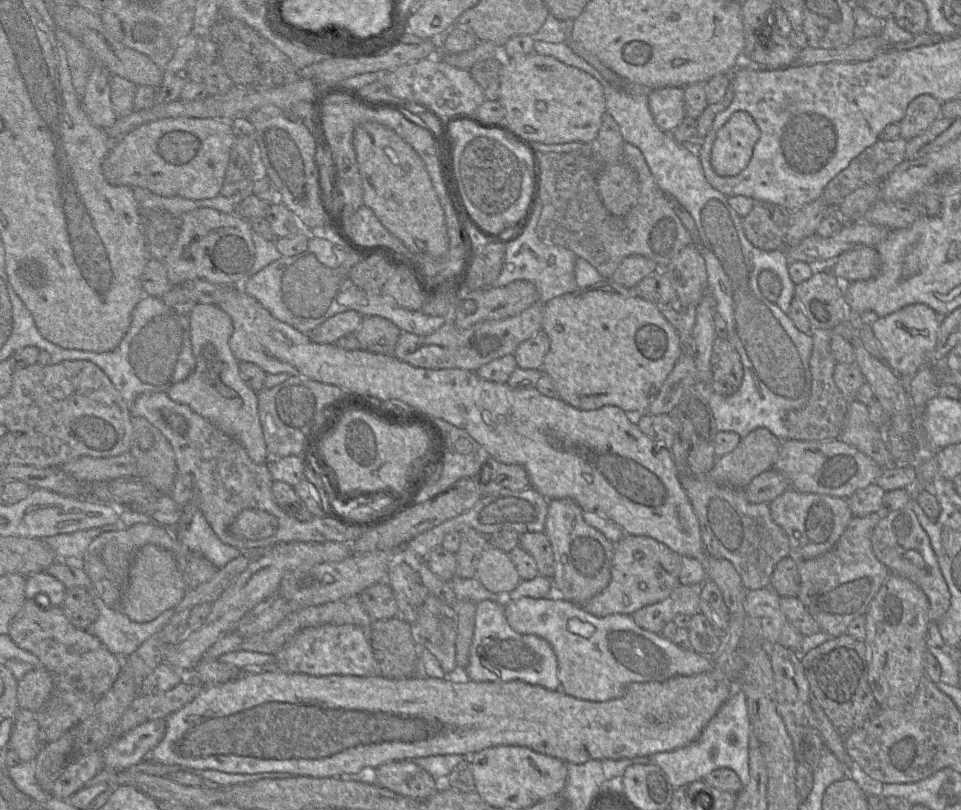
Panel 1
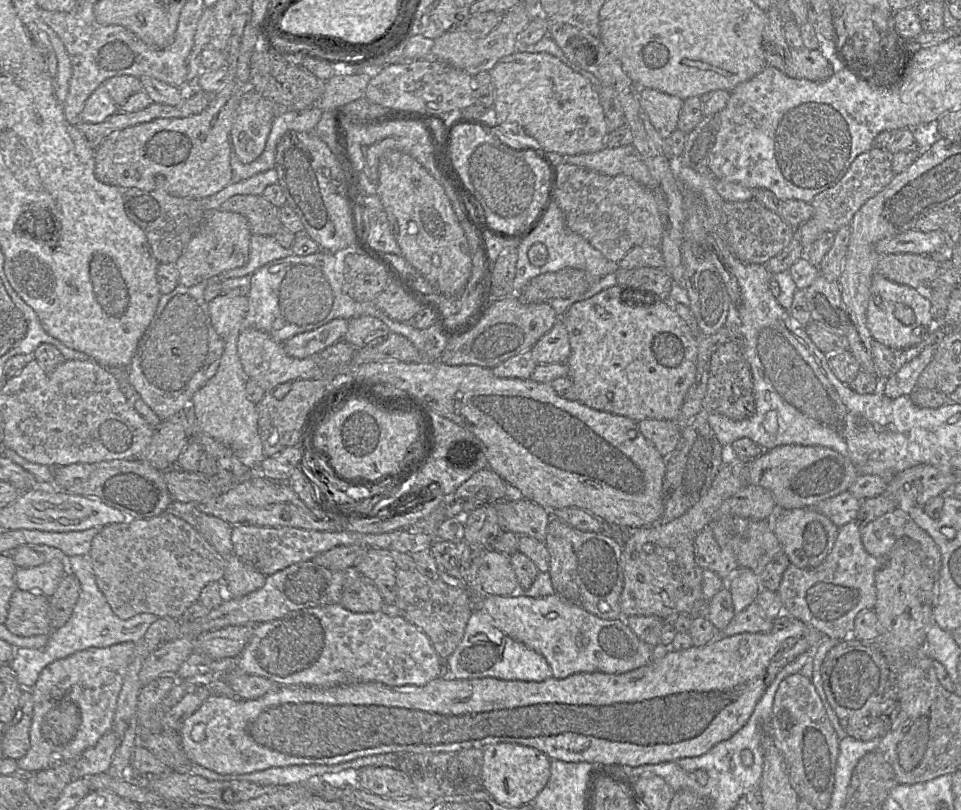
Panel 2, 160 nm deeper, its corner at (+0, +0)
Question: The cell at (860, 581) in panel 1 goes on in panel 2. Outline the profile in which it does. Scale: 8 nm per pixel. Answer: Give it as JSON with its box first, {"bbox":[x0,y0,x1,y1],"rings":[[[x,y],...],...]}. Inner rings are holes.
{"bbox":[777,520,879,640],"rings":[[[857,520],[839,527],[832,550],[816,567],[799,568],[790,563],[777,590],[787,613],[817,629],[825,638],[843,640],[850,637],[858,613],[873,609],[876,604],[875,572],[879,559],[865,549],[861,528]]]}

